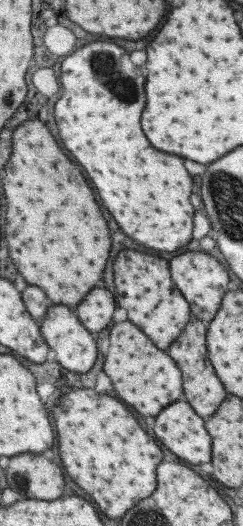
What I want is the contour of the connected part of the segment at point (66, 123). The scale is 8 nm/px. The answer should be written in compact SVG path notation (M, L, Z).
M91 42L91 44L85 44L81 46L79 50L75 50L73 54L69 54L63 62L61 62L61 74L59 74L59 84L61 84L61 96L59 100L53 104L53 116L55 116L55 126L57 126L57 132L59 132L59 140L63 144L63 148L77 160L77 164L85 170L87 178L91 180L101 204L107 208L107 212L111 214L111 218L117 222L119 226L119 220L121 220L121 230L123 234L127 234L131 240L139 242L139 244L145 244L147 248L153 248L153 250L161 250L161 252L173 252L181 246L185 246L189 240L191 240L191 216L193 216L193 206L189 204L189 188L191 188L191 176L185 172L183 168L183 160L177 158L177 156L169 156L165 152L159 152L155 148L151 148L151 144L147 142L147 138L143 136L141 128L139 128L139 116L141 116L141 110L143 110L143 104L145 104L145 94L143 94L143 72L141 68L137 68L135 64L129 62L129 56L123 48L119 48L117 44L111 44L111 42Z

